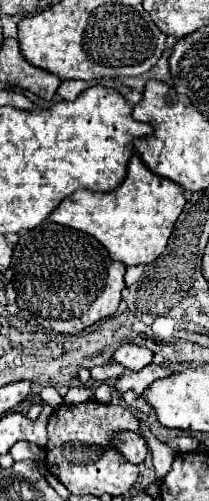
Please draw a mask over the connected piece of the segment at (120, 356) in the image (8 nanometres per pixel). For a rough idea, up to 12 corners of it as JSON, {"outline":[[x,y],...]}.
{"outline":[[136,344],[120,346],[114,362],[128,370],[152,364],[152,352]]}

